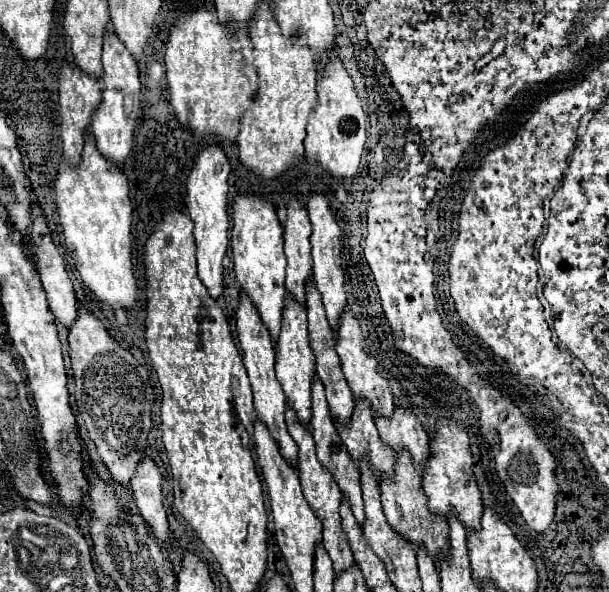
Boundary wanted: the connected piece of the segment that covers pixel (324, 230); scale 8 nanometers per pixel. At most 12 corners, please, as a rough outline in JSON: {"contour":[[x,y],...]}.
{"contour":[[325,197],[307,203],[315,287],[339,331],[347,307],[341,231]]}

